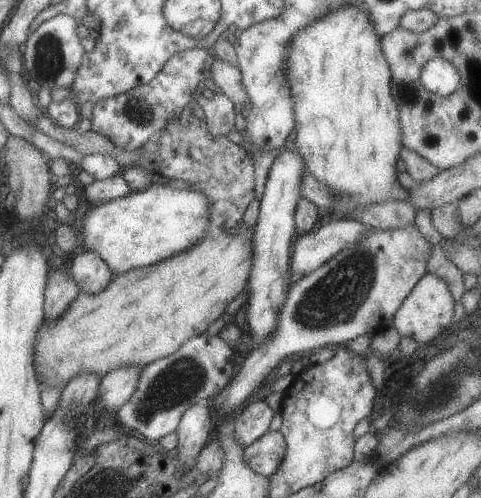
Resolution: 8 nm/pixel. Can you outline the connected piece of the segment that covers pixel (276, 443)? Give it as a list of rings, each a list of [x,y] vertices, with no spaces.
[[[267,430],[255,442],[248,444],[242,450],[242,457],[253,472],[268,477],[279,466],[285,449],[285,439],[279,430]]]

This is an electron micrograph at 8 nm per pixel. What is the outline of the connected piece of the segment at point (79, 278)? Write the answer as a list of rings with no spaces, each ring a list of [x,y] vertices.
[[[89,250],[83,251],[73,258],[70,275],[77,283],[80,293],[91,294],[103,290],[113,276],[105,261]]]

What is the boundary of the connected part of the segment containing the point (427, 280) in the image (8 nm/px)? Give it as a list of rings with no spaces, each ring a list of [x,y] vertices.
[[[425,273],[409,294],[403,299],[399,308],[395,311],[391,326],[401,337],[407,336],[418,345],[428,343],[433,338],[437,338],[441,332],[447,330],[453,321],[453,298],[447,289],[447,284],[441,278],[432,273]]]

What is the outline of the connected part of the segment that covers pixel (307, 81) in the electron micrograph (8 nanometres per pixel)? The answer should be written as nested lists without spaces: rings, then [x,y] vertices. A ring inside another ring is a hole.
[[[342,5],[340,9],[334,9],[333,12],[326,13],[324,17],[314,20],[311,24],[302,28],[290,40],[287,48],[286,56],[286,75],[290,84],[290,93],[294,106],[294,128],[295,139],[294,144],[304,163],[305,171],[309,173],[315,180],[332,191],[334,195],[333,208],[331,214],[333,219],[341,219],[339,214],[346,211],[352,211],[354,208],[365,205],[372,205],[386,200],[407,201],[408,189],[403,188],[398,181],[396,172],[397,162],[399,161],[399,153],[402,147],[402,136],[399,124],[399,113],[397,104],[391,96],[391,75],[388,64],[385,62],[384,54],[380,49],[379,37],[373,32],[373,25],[369,22],[366,14],[358,9],[356,5]]]

